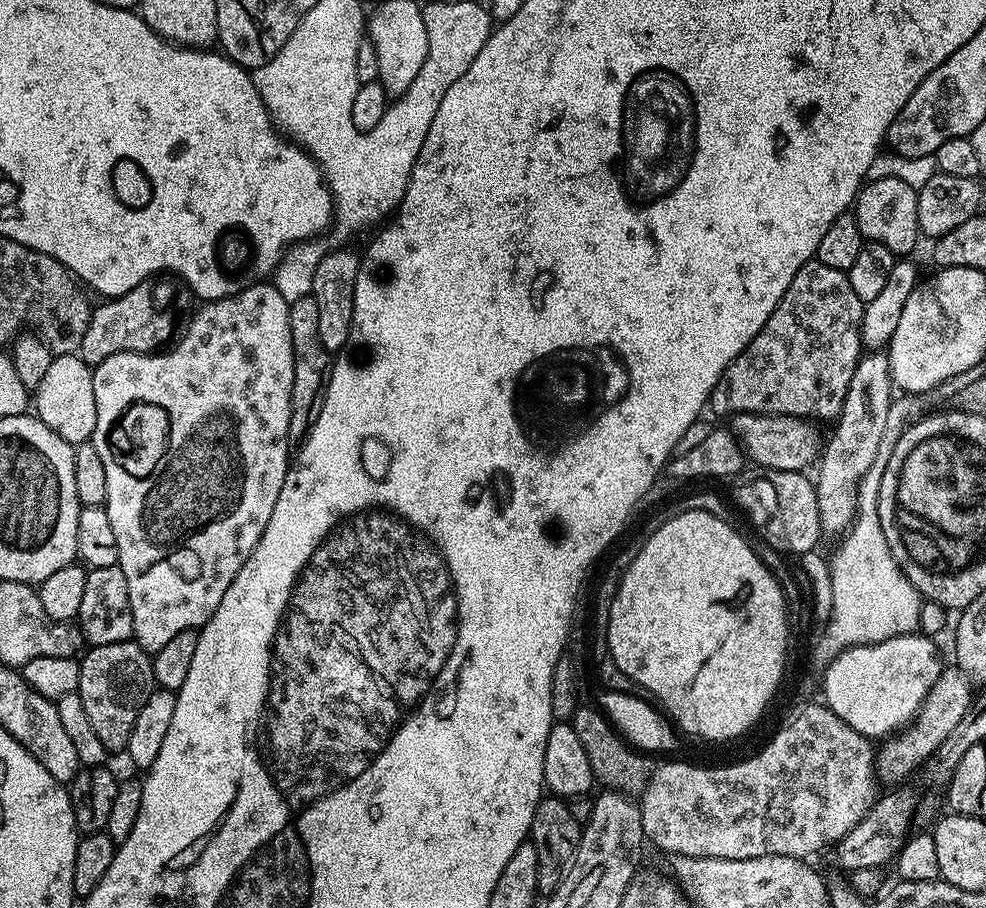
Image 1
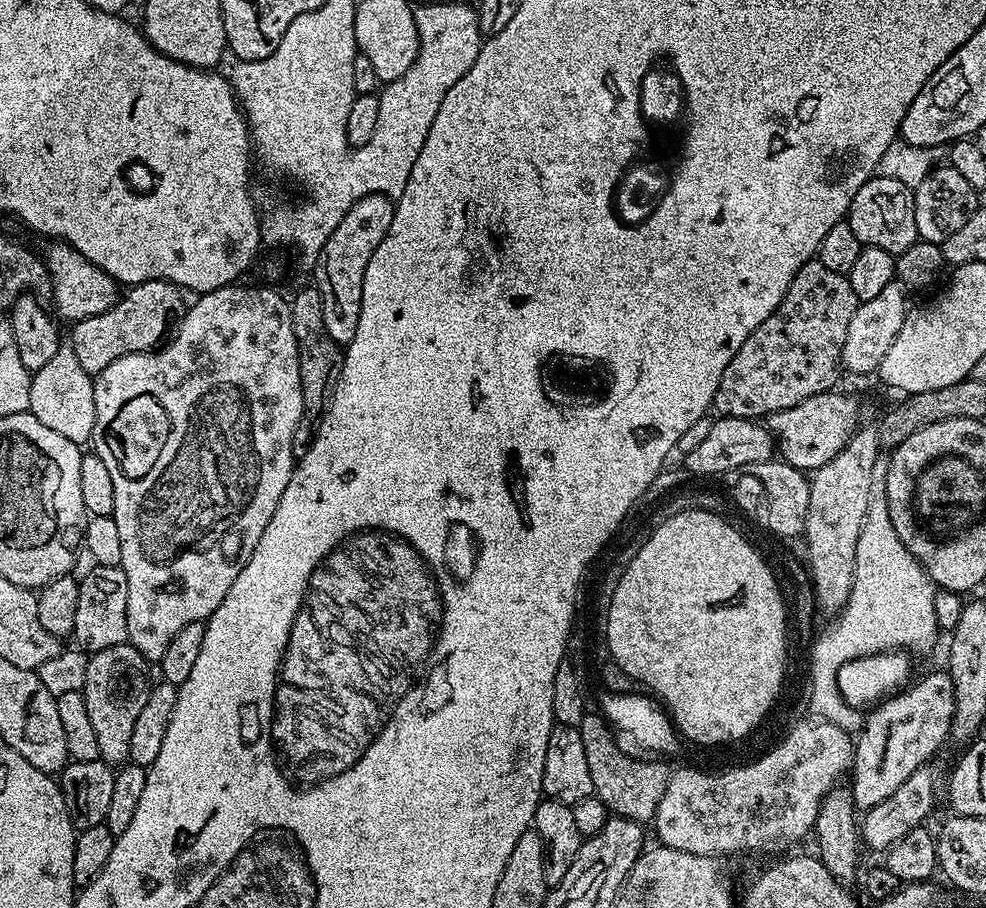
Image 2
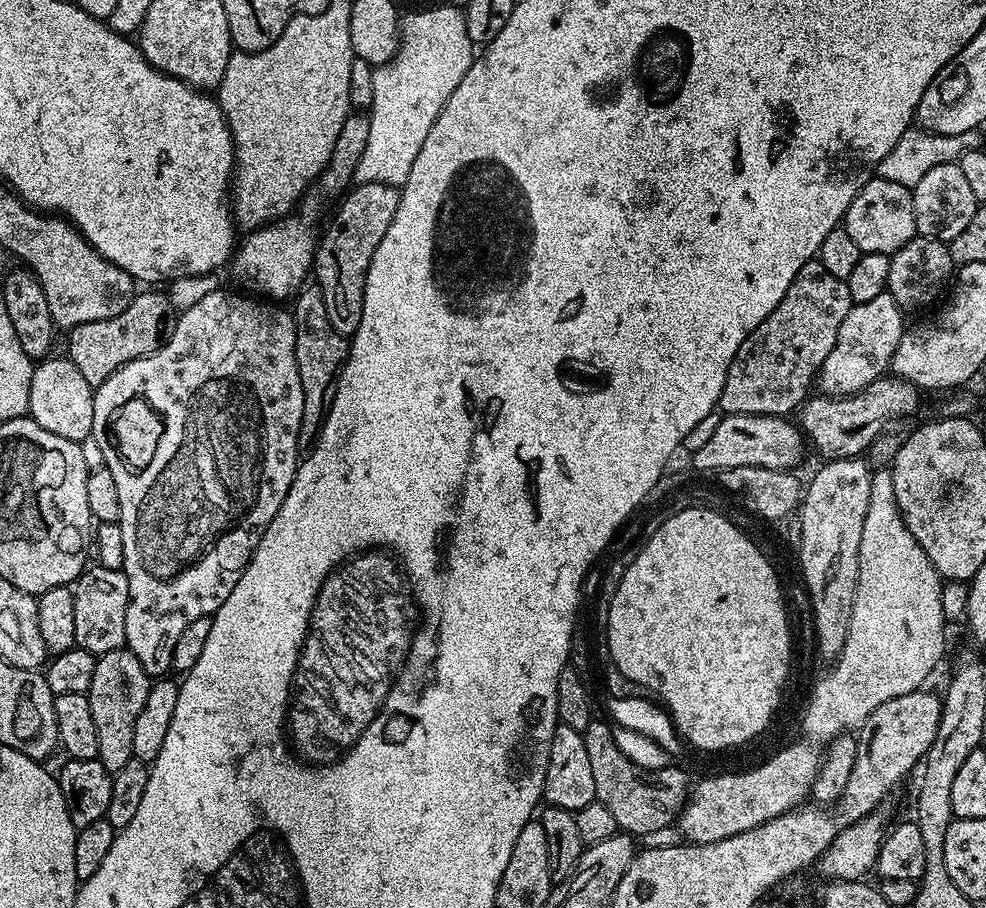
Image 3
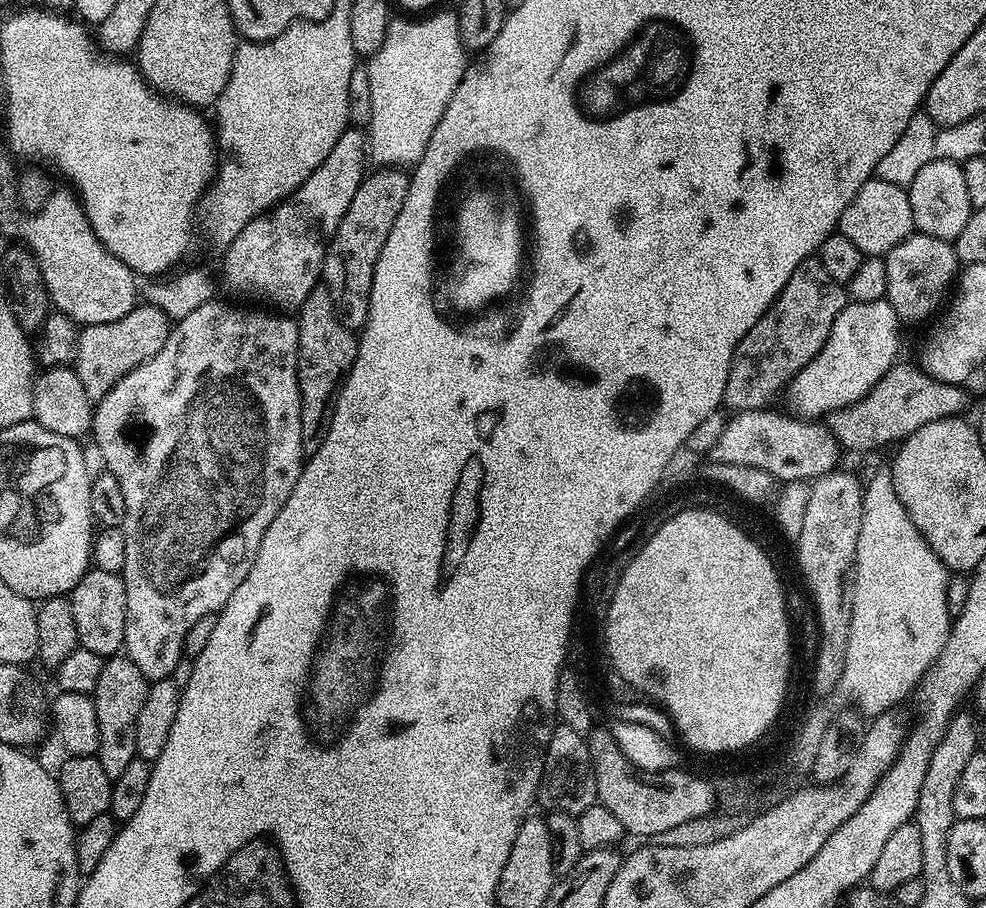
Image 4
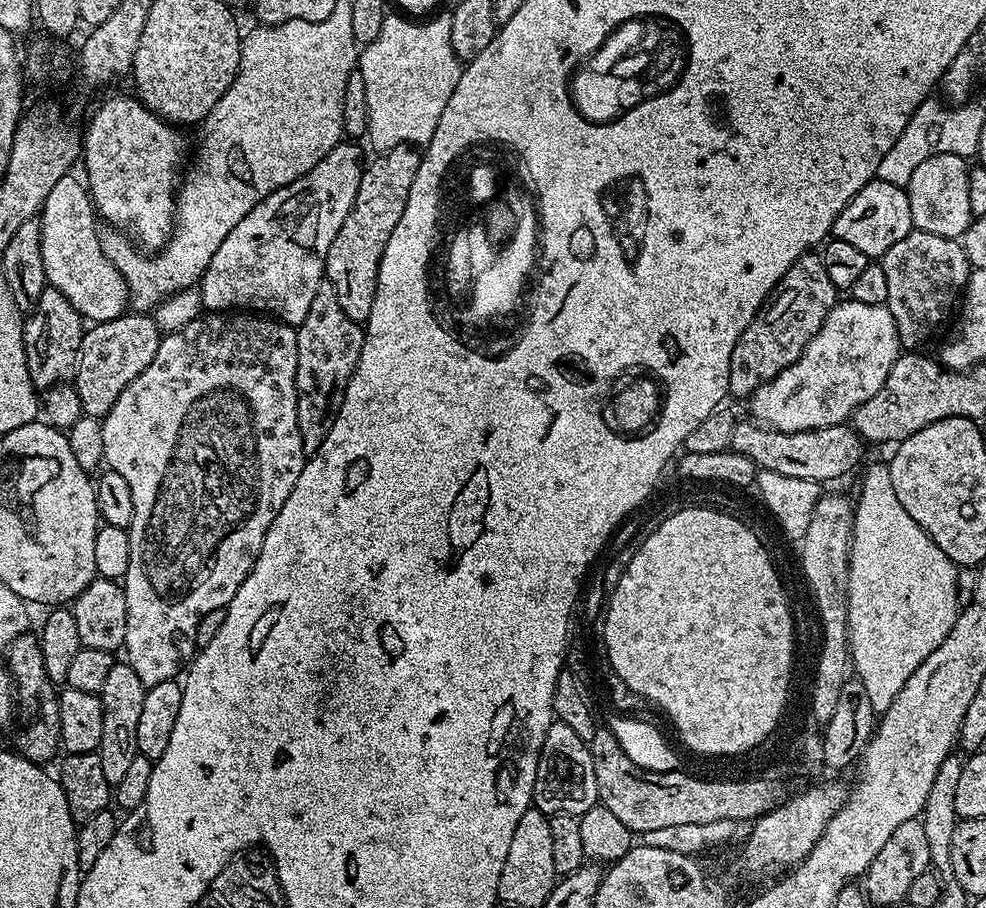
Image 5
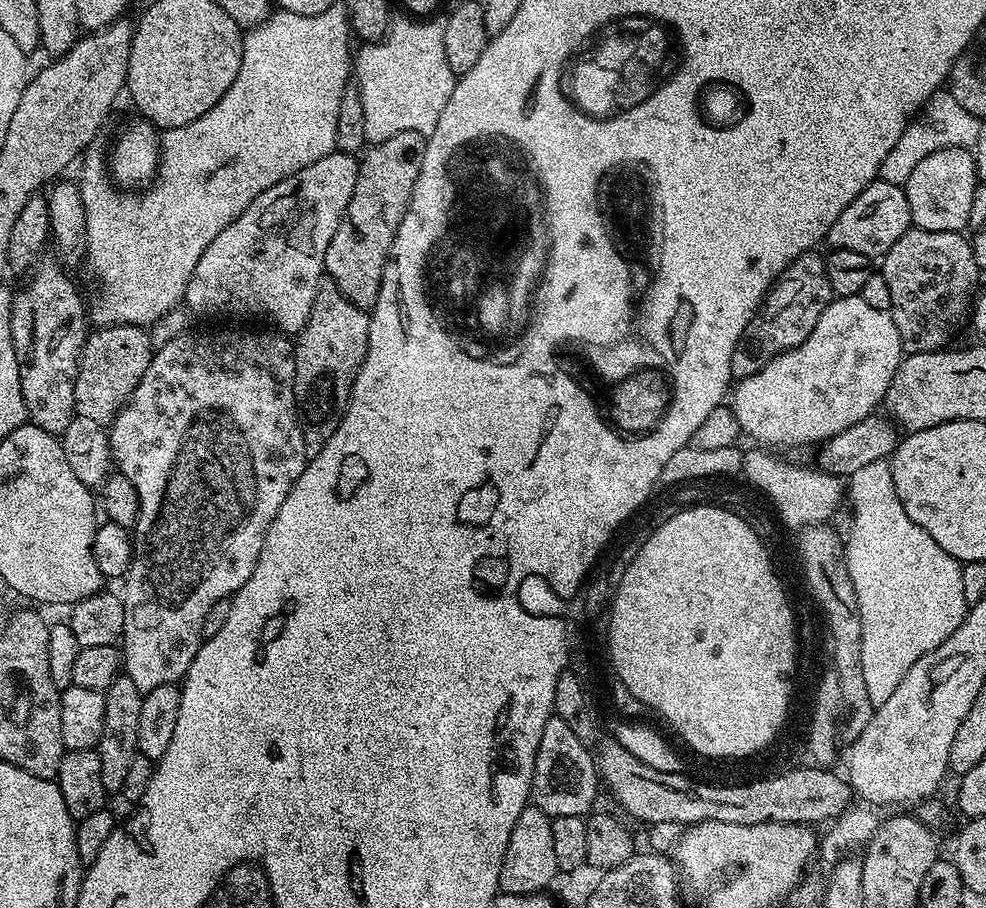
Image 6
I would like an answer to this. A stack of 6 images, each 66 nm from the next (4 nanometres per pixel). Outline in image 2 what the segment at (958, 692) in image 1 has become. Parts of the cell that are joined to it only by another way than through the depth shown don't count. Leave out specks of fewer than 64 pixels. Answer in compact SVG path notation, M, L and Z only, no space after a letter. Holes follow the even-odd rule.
M947 671L932 672L925 680L917 679L911 686L883 699L864 716L864 726L854 740L854 759L850 769L850 789L855 807L867 810L878 806L878 802L886 802L914 770L929 763L932 756L949 739L954 718L954 686Z

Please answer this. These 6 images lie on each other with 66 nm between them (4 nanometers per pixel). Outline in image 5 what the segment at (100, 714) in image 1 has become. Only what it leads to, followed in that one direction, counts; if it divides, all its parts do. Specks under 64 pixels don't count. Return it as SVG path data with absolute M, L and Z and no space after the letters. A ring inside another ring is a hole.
M113 662L106 683L98 693L102 702L102 742L99 746L102 758L102 771L106 782L117 784L126 774L130 762L137 756L136 743L138 742L138 718L142 711L142 698L145 694L144 683L138 674L127 662Z

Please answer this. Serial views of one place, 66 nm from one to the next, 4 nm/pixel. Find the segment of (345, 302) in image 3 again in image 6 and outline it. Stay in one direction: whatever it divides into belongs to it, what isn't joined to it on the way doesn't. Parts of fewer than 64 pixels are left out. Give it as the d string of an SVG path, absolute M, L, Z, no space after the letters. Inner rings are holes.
M406 130L402 134L394 134L394 138L386 138L386 142L371 145L363 153L350 206L346 206L346 214L338 230L334 230L330 246L326 246L324 259L327 279L333 280L354 306L371 310L376 305L384 267L388 265L398 226L408 213L408 203L422 170L427 145L422 133Z

